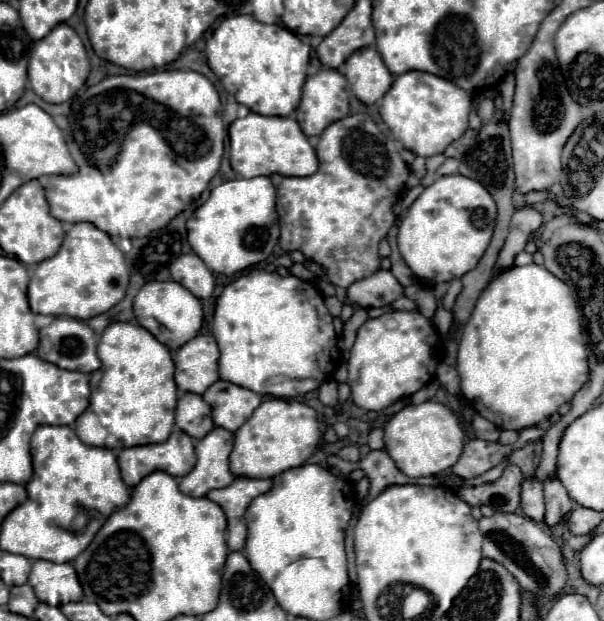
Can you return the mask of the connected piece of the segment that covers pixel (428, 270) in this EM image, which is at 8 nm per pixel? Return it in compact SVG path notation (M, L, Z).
M464 175L438 177L412 203L398 227L398 249L406 265L420 279L432 287L444 281L460 279L472 271L484 255L496 223L496 203L490 193Z

